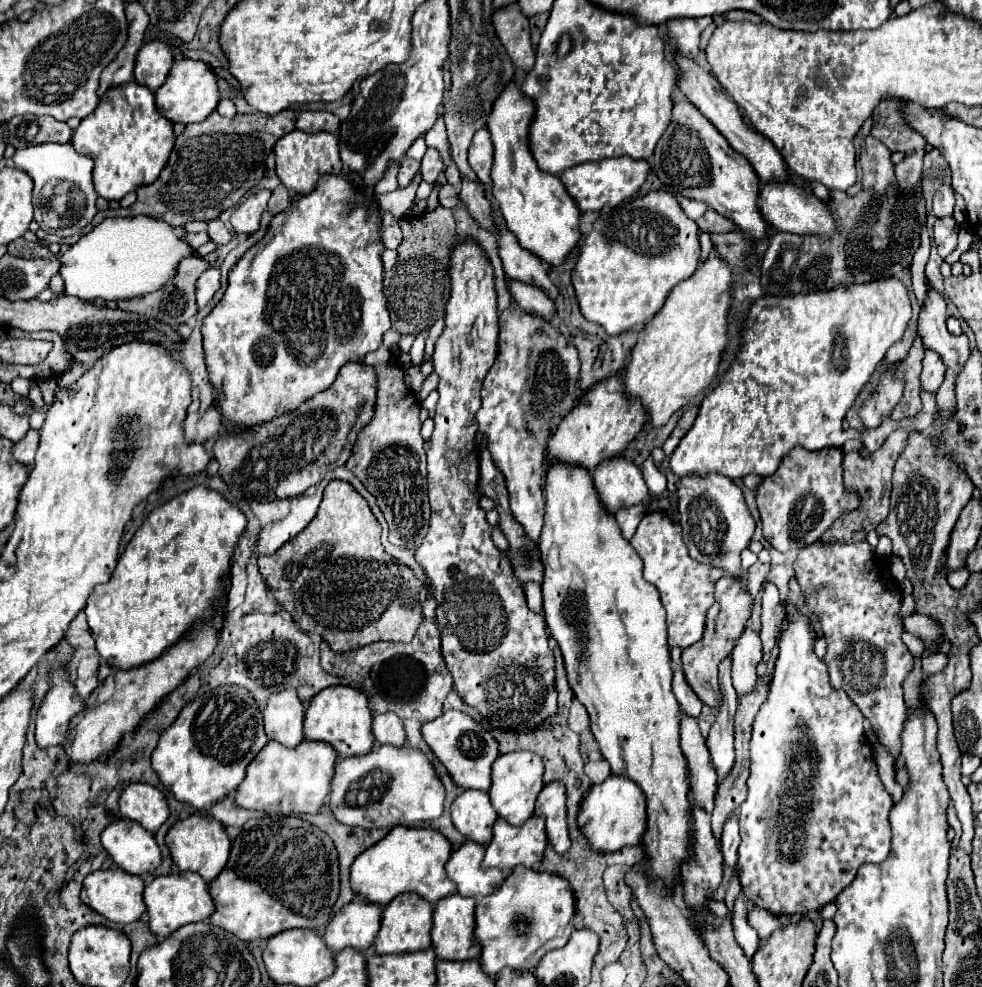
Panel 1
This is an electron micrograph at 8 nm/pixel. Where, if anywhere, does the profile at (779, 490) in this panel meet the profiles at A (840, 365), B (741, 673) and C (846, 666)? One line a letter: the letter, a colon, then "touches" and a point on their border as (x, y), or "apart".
A: touches (804, 449)
B: apart
C: touches (809, 545)

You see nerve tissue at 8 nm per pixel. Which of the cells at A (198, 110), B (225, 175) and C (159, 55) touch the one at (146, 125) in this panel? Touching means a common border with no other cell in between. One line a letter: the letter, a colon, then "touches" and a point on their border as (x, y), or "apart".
A: touches (159, 111)
B: touches (161, 169)
C: touches (144, 85)

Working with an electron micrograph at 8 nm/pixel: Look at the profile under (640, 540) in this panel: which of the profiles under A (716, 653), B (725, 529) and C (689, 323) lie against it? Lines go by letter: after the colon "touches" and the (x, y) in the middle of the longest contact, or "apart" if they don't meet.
A: touches (705, 619)
B: touches (687, 549)
C: apart

